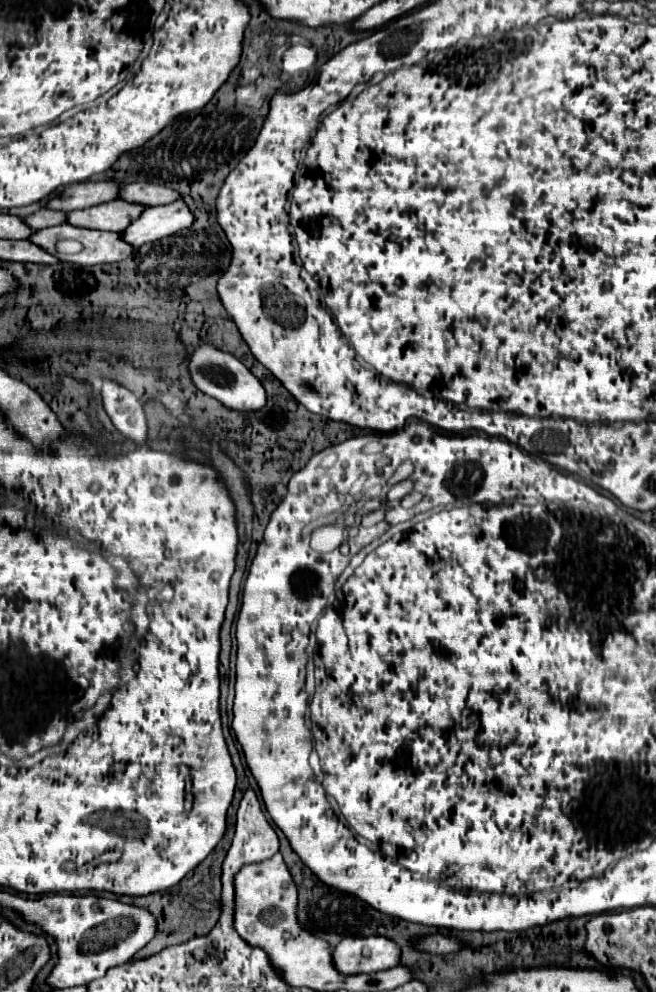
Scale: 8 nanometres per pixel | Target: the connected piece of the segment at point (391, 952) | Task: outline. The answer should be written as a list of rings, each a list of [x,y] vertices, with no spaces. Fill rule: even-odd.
[[[346,937],[332,951],[332,965],[342,975],[376,973],[398,965],[400,949],[386,937]]]

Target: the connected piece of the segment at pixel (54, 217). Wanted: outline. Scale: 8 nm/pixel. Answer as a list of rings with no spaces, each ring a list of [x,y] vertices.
[[[40,209],[28,217],[24,217],[24,223],[38,231],[38,229],[46,229],[46,227],[52,227],[52,225],[62,225],[64,223],[64,217],[66,213],[60,213],[60,211],[50,211],[50,209]]]

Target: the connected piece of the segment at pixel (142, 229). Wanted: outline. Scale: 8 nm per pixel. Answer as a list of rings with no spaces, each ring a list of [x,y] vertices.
[[[174,201],[170,205],[146,207],[142,215],[120,233],[120,239],[138,249],[144,243],[152,243],[162,237],[174,235],[182,229],[188,229],[190,225],[192,225],[192,213],[188,205],[184,205],[184,201]]]

